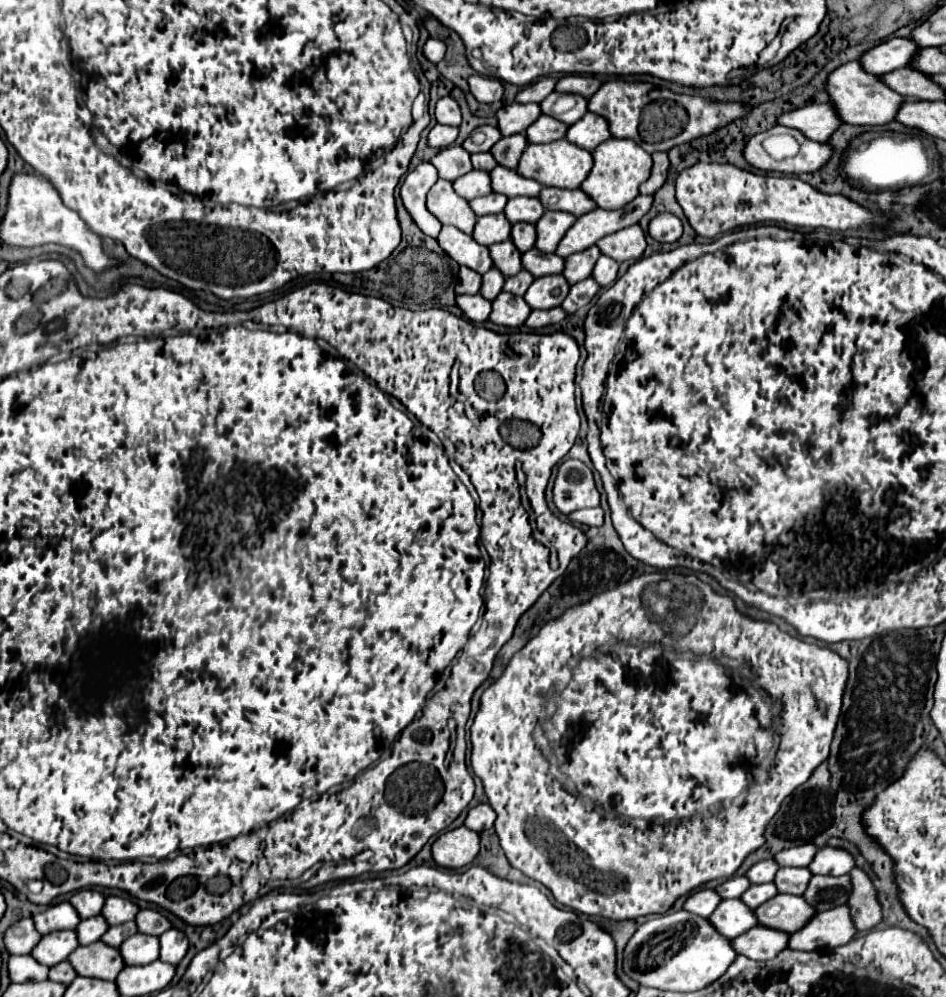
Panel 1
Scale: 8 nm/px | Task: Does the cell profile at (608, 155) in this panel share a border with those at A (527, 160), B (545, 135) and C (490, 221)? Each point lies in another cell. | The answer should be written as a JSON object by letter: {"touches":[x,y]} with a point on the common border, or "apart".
{"A":{"touches":[589,171]},"B":"apart","C":"apart"}

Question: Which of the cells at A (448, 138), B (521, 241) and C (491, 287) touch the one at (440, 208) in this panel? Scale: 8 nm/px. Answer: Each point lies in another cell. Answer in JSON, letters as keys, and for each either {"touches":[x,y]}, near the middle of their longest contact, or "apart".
{"A":"apart","B":"apart","C":"apart"}

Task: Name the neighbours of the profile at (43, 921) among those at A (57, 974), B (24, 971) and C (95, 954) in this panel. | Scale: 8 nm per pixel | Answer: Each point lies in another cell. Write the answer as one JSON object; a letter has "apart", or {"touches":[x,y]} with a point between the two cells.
{"A":"apart","B":"apart","C":"apart"}

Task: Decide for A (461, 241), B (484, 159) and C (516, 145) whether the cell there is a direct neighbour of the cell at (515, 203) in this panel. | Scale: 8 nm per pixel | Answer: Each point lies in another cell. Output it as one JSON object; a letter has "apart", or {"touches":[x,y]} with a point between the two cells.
{"A":"apart","B":"apart","C":"apart"}

